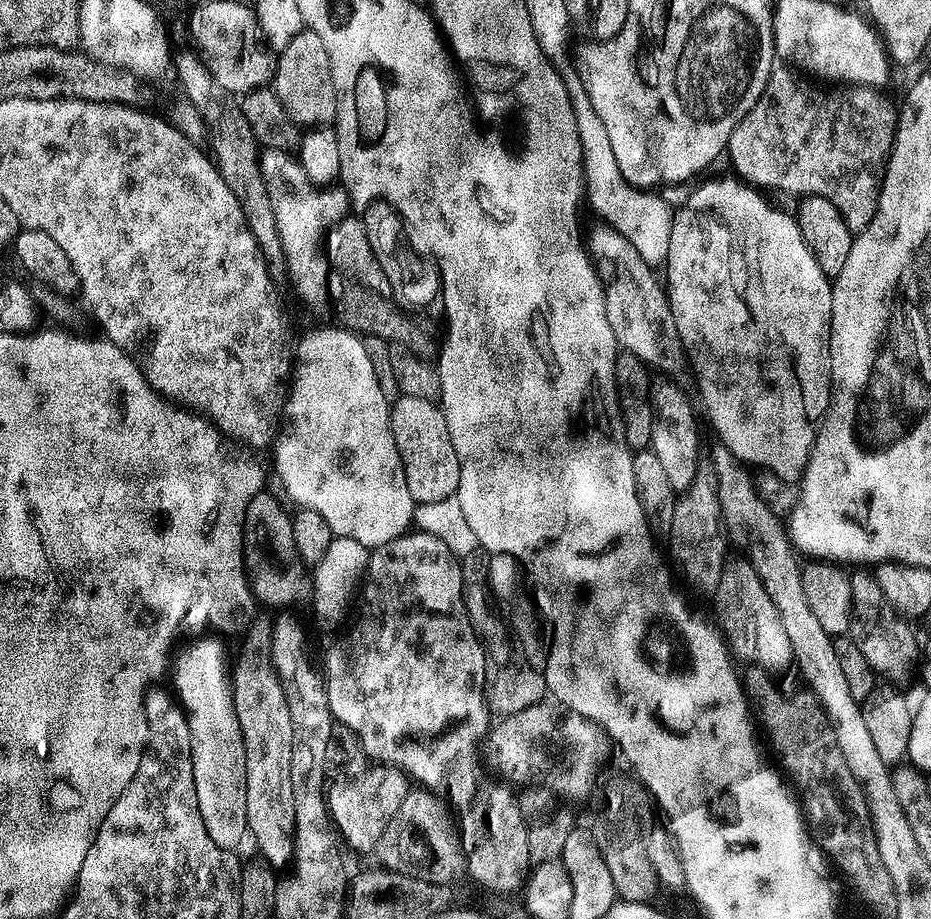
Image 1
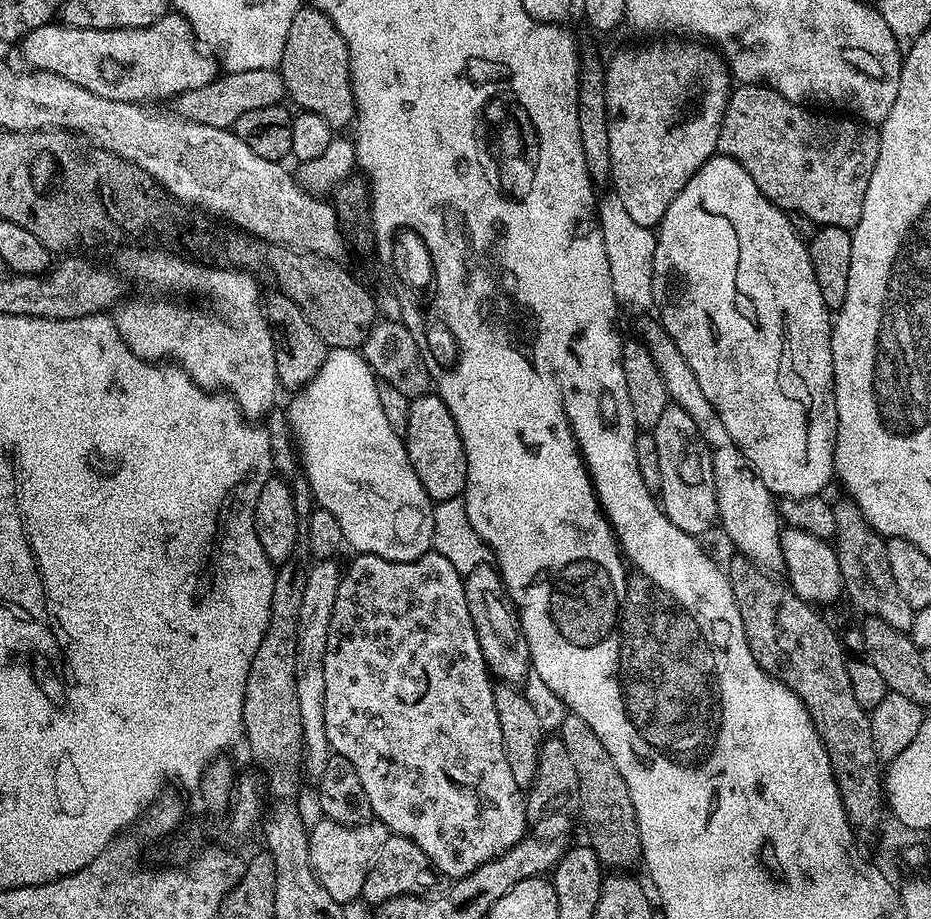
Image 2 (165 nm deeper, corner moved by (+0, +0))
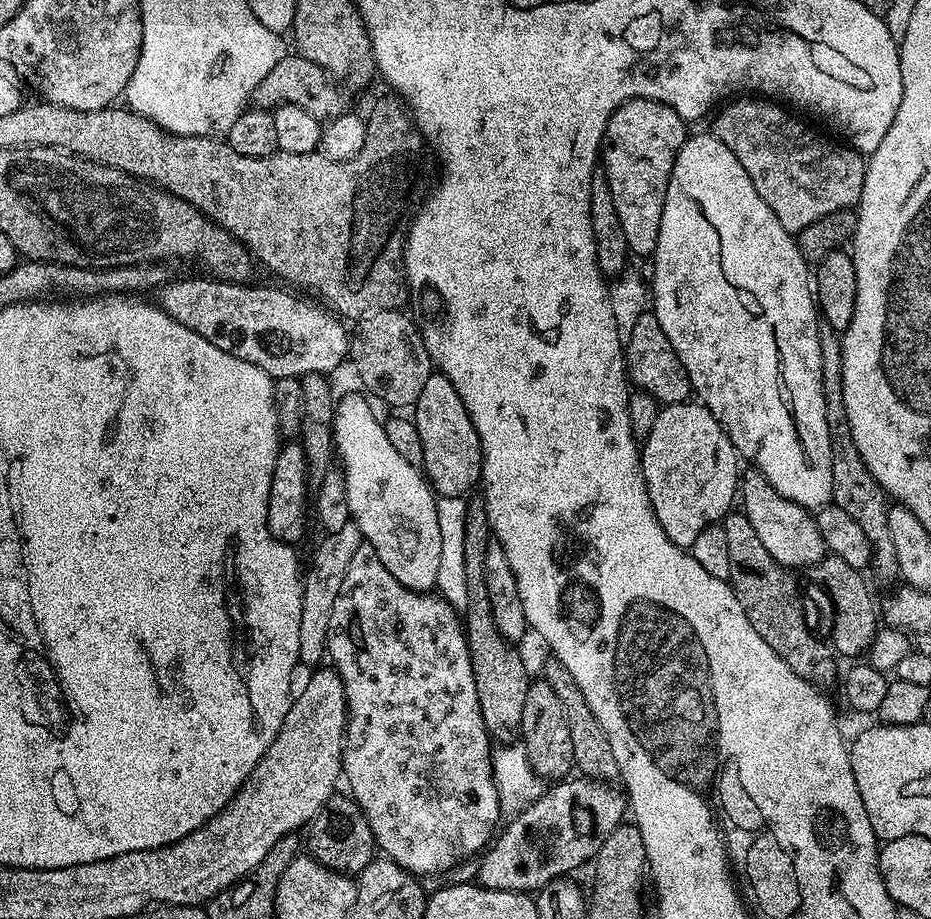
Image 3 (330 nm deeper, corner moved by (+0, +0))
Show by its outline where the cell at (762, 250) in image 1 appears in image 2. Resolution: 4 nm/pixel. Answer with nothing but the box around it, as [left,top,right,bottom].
[652,154,836,497]

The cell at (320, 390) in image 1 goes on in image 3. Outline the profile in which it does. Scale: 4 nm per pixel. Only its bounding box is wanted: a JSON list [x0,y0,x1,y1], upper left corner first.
[332,395,442,592]

